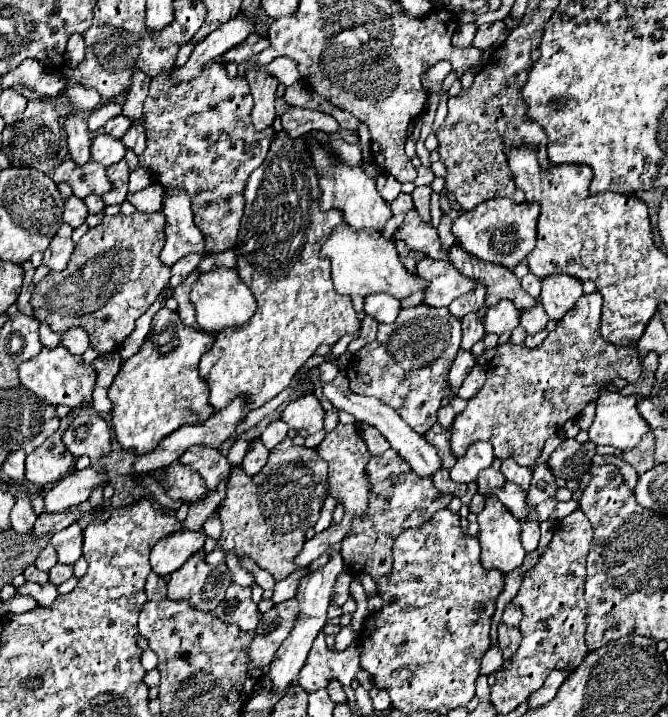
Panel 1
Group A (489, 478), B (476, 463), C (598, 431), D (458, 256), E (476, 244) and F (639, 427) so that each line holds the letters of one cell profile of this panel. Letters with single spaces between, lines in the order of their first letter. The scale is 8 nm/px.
A
B
C F
D
E

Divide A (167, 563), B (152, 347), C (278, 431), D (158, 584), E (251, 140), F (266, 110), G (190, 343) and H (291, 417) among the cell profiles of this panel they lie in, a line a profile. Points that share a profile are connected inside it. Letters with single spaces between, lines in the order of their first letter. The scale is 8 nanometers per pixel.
A
B G
C
D
E
F
H

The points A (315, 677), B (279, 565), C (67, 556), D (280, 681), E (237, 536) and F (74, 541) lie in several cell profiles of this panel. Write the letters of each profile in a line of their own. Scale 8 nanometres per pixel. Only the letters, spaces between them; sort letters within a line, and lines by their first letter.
A
B E
C F
D

